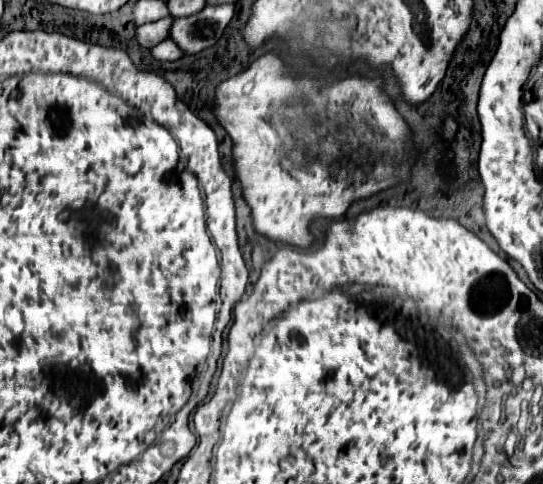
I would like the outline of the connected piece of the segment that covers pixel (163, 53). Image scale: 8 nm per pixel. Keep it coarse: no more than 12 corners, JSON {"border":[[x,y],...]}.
{"border":[[169,38],[151,48],[151,56],[161,62],[181,54]]}

